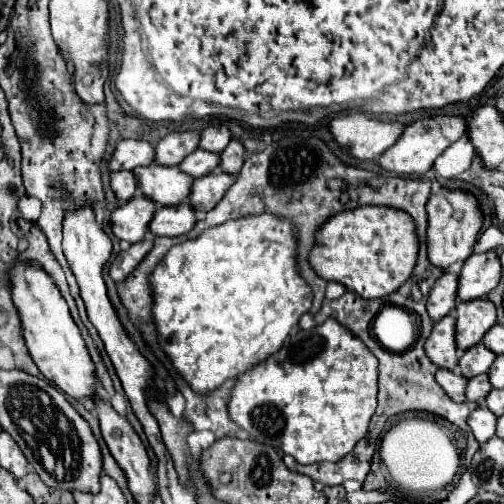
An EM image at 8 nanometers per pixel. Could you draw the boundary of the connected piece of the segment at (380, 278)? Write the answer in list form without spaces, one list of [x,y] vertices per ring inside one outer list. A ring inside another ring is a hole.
[[[360,206],[338,212],[316,230],[308,264],[326,282],[338,282],[364,300],[374,300],[392,294],[408,280],[416,256],[418,240],[412,218],[406,212],[384,206]]]

